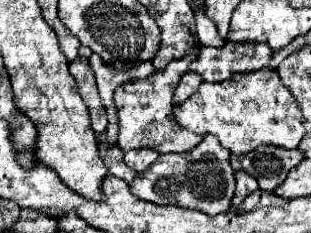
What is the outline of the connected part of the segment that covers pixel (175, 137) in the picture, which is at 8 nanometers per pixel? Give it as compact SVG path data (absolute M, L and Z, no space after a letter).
M199 46L191 48L185 52L183 58L173 60L165 70L155 70L151 76L143 80L131 80L121 84L115 90L115 108L117 108L117 118L119 118L119 136L117 136L117 146L127 152L127 150L137 150L137 148L151 148L159 154L171 154L171 152L189 152L197 144L201 144L203 136L197 136L193 132L185 132L179 128L173 118L173 92L185 72L189 72L191 60L199 56Z

